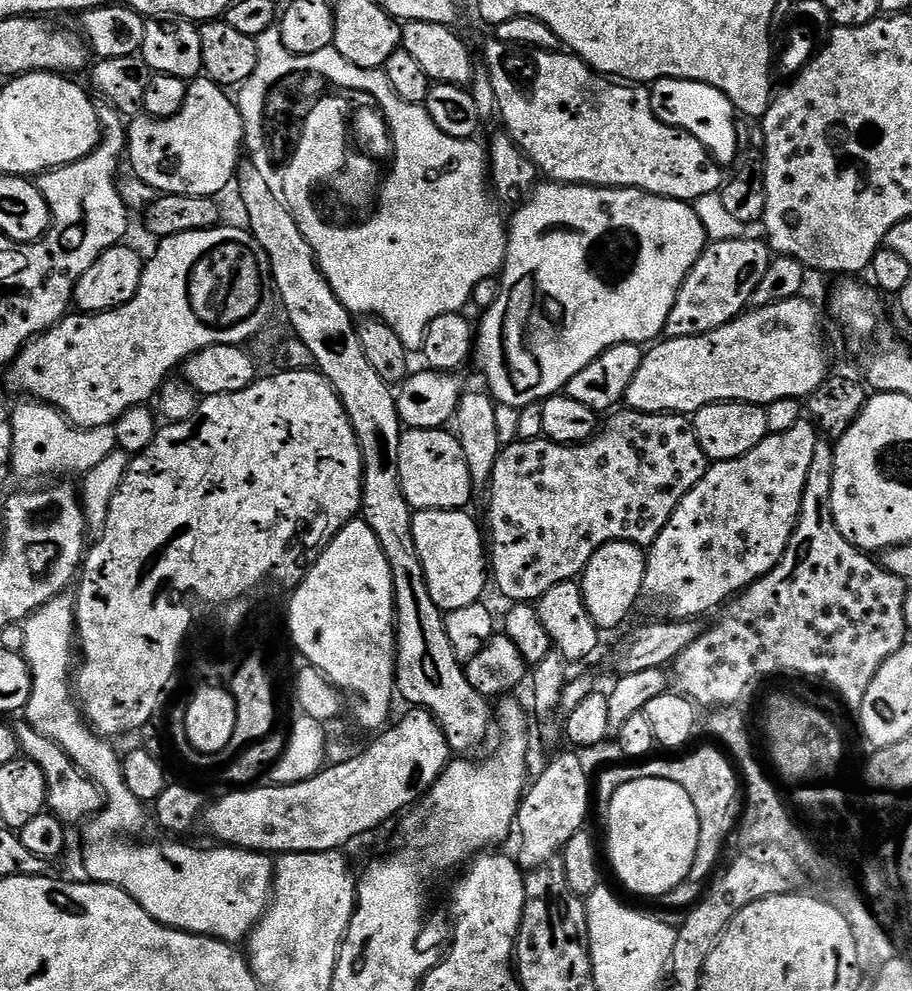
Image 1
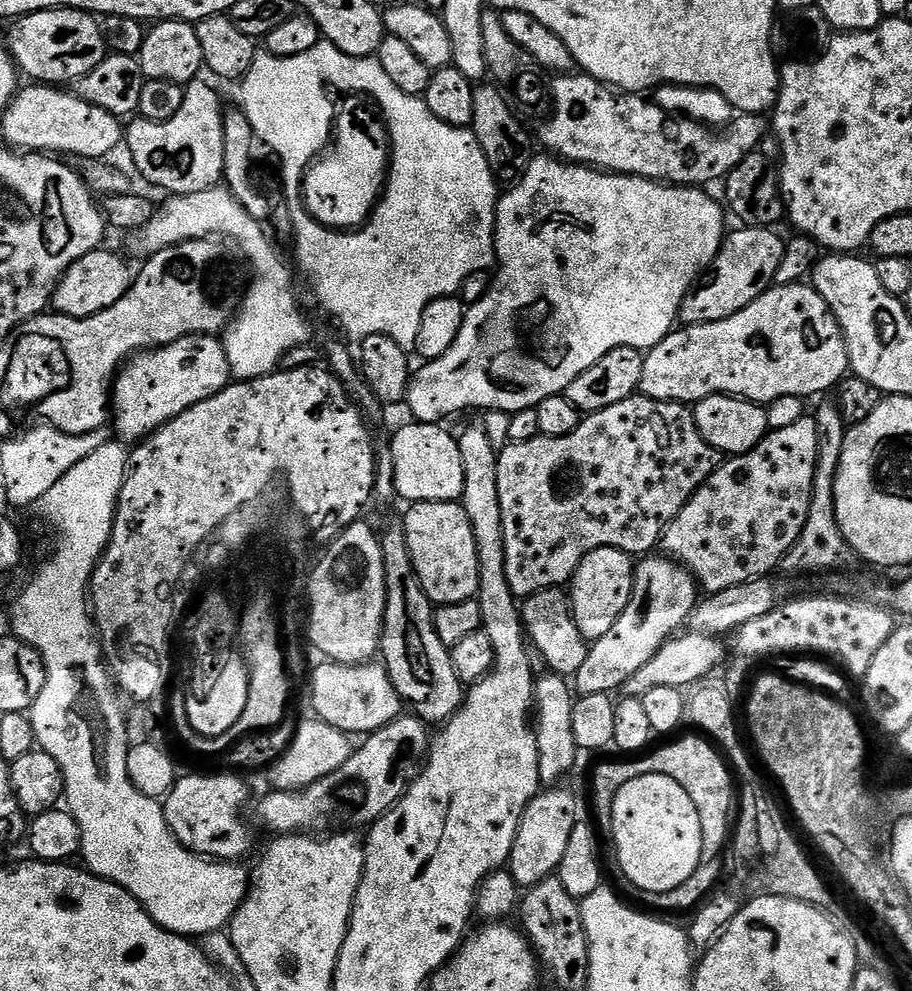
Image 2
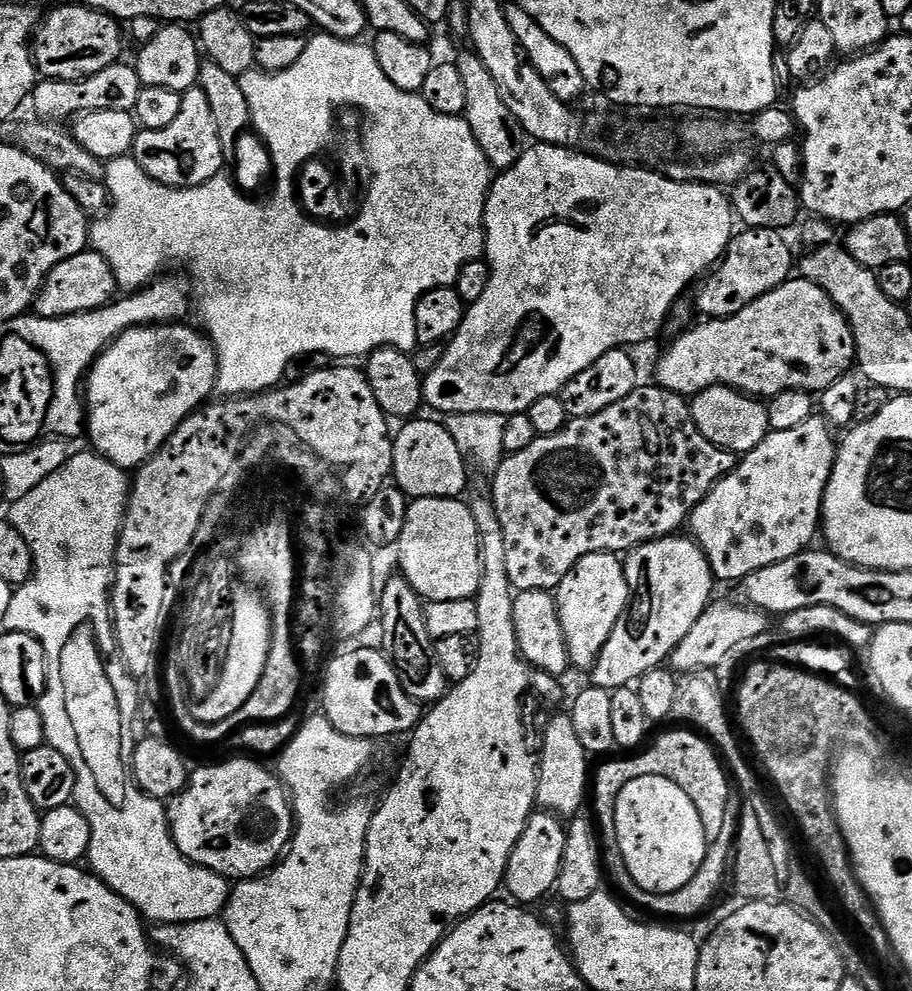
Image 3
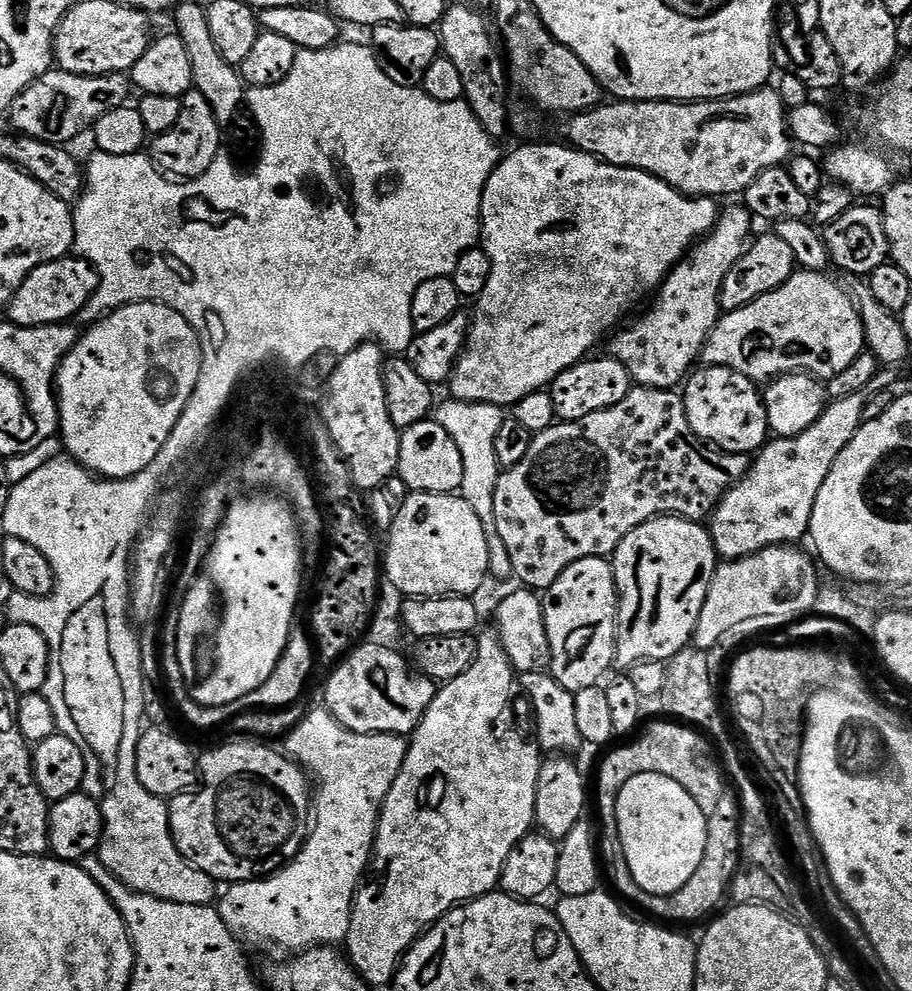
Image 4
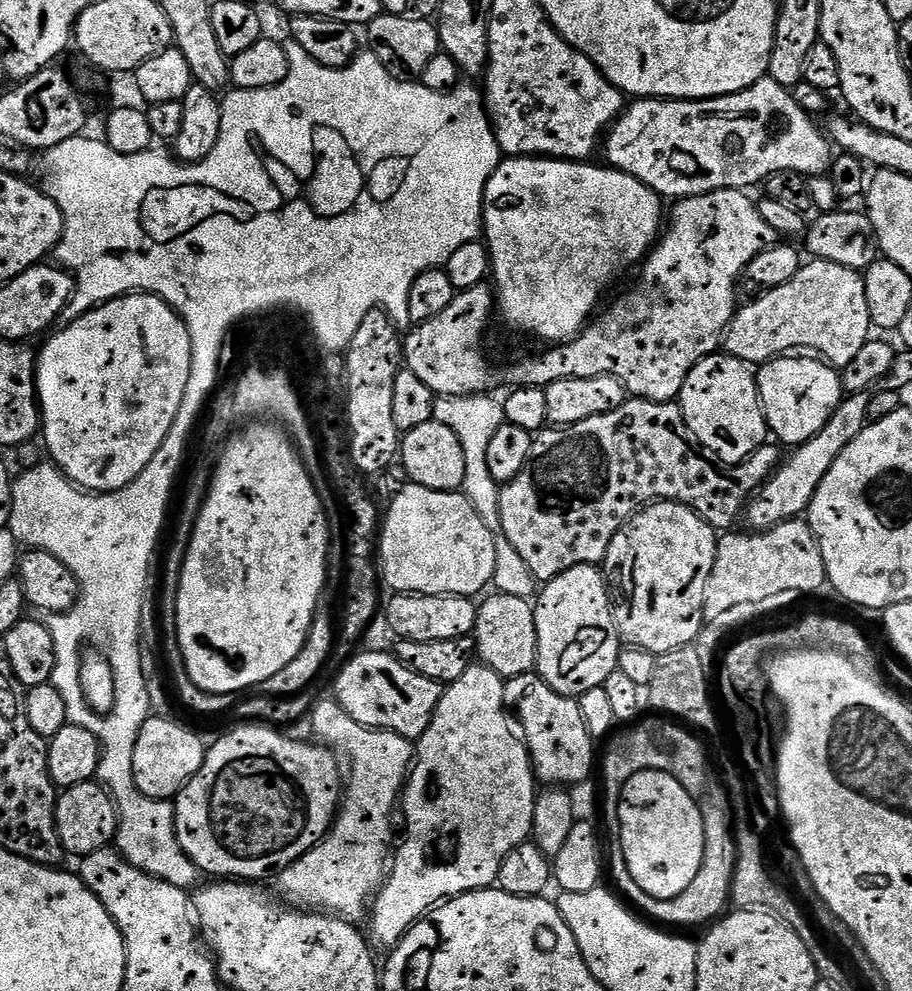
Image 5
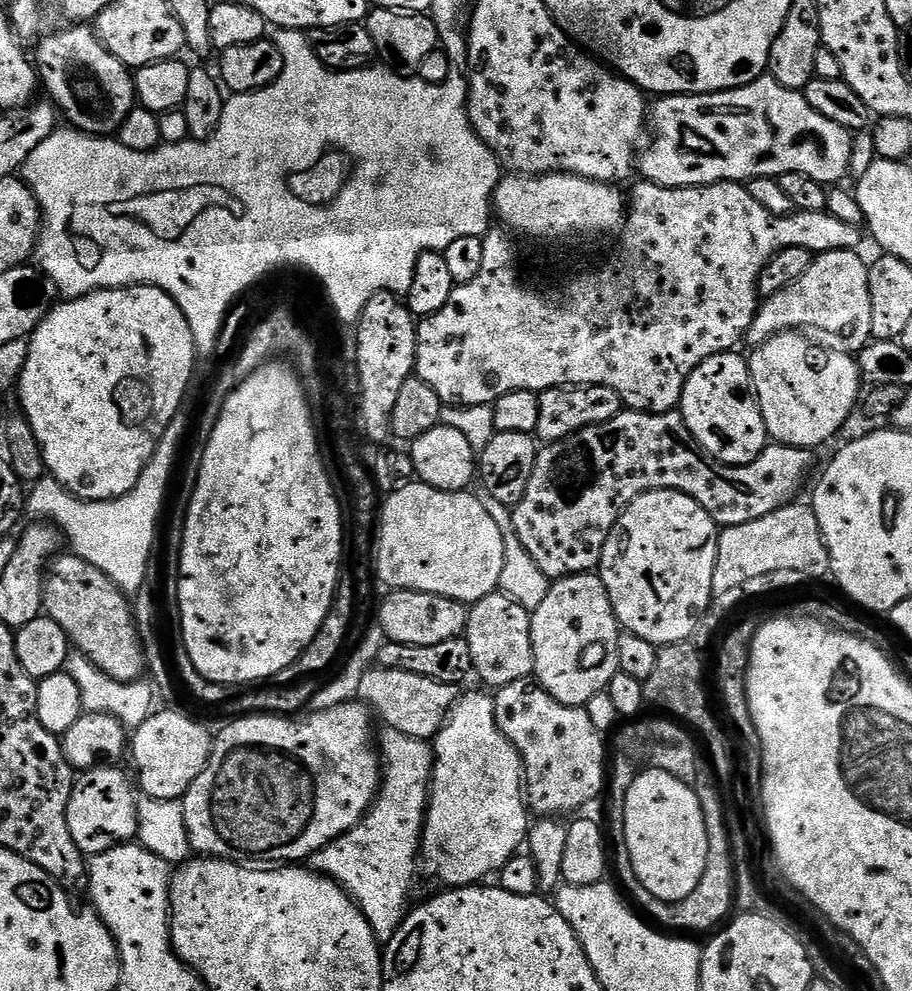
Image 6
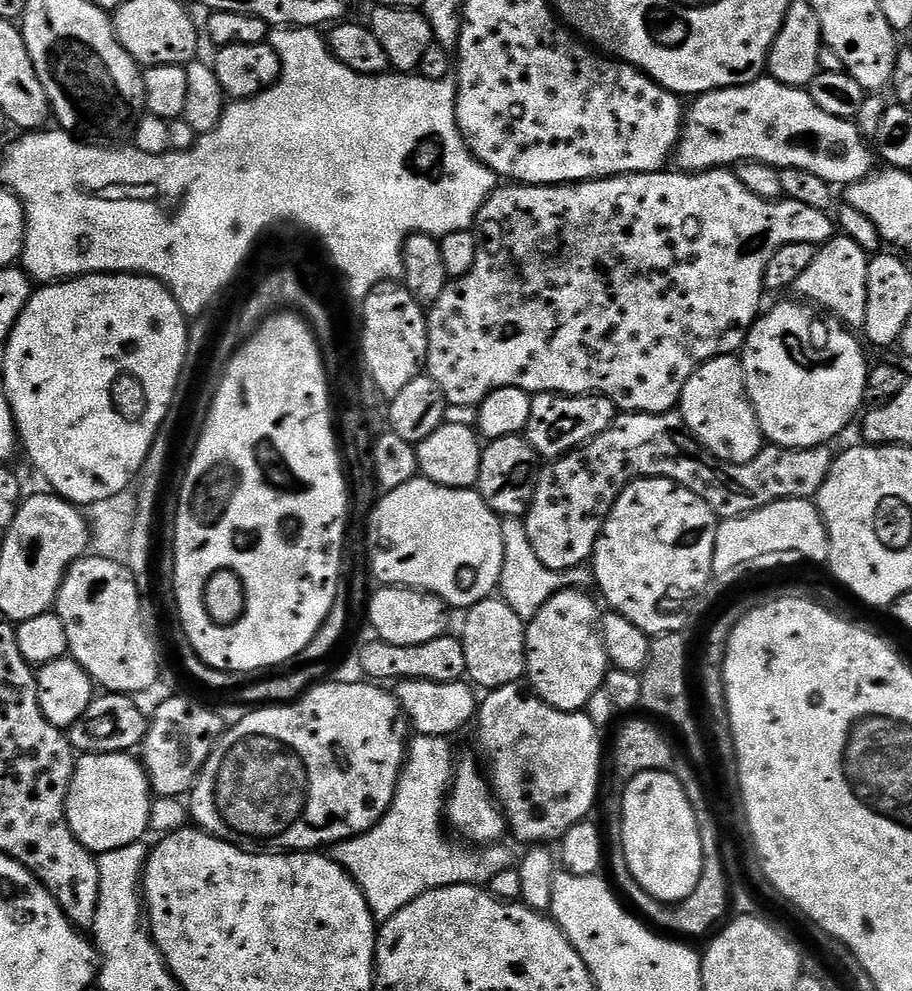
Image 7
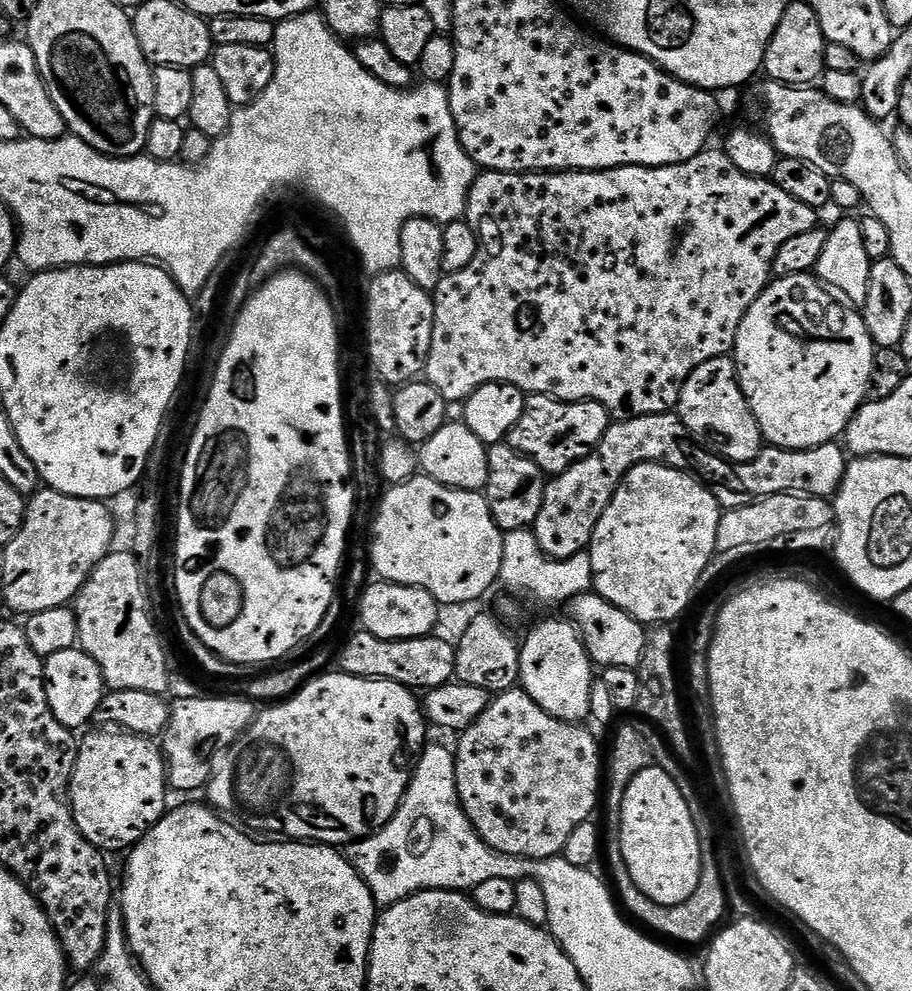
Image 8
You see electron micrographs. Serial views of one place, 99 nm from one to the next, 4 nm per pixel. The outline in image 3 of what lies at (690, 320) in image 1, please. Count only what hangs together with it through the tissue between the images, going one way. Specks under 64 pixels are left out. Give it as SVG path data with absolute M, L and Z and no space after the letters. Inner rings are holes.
M744 228L737 231L732 241L728 243L722 259L703 281L705 284L701 283L695 289L696 308L704 315L701 317L721 320L738 314L738 310L746 310L750 302L770 294L770 290L782 286L790 279L794 272L793 245L787 240L788 245L784 241L784 236L783 231L775 232L769 228Z

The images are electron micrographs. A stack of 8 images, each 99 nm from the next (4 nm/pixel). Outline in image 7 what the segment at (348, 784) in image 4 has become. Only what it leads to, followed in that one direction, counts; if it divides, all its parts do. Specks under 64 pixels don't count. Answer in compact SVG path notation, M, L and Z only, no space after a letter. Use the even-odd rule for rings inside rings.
M413 735L388 812L369 832L343 840L331 849L332 859L352 875L378 922L389 920L400 908L430 890L455 884L484 886L494 874L513 867L512 852L503 848L503 843L469 846L457 842L446 831L446 797L454 779L452 743L446 736Z

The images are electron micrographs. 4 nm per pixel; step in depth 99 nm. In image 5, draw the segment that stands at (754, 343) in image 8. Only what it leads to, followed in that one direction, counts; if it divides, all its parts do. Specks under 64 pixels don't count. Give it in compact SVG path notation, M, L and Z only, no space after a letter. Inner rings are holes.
M785 354L759 365L756 385L769 433L777 436L775 439L781 445L787 446L805 444L814 438L814 434L830 422L834 410L846 395L841 373L823 359L808 354Z

